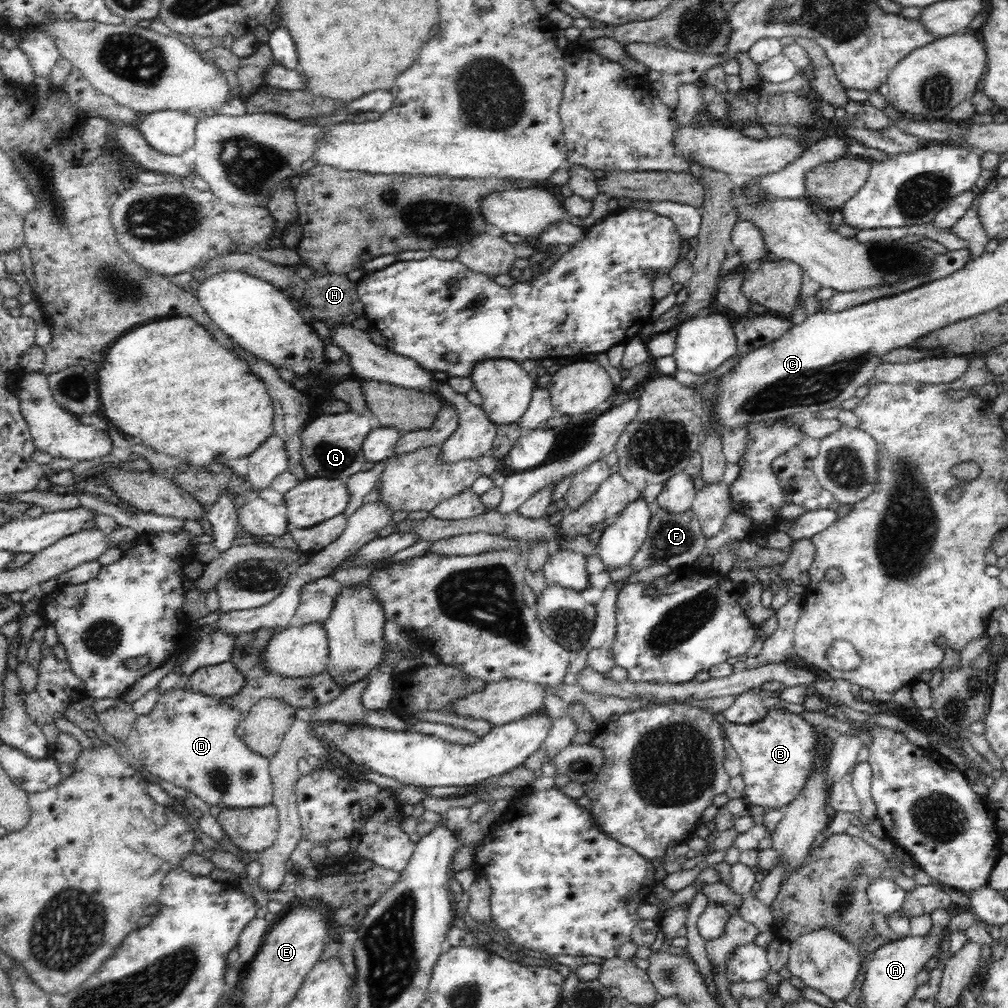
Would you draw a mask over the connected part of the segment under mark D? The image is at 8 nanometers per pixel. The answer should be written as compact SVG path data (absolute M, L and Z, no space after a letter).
M170 688L158 696L154 708L148 714L137 716L126 745L154 779L162 778L185 788L208 803L208 806L219 806L221 809L268 806L273 802L269 759L253 754L242 737L236 735L235 729L242 726L244 714L220 700L185 688Z

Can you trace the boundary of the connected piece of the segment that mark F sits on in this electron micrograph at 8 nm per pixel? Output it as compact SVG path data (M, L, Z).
M658 506L657 511L652 514L647 538L638 552L629 560L629 565L634 568L634 572L654 566L654 564L666 564L672 569L692 566L704 551L707 540L692 510L686 510L682 514L672 514Z

